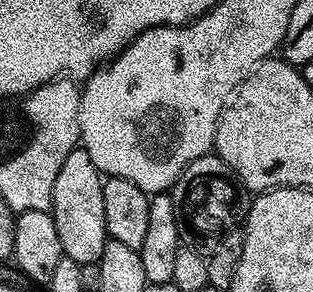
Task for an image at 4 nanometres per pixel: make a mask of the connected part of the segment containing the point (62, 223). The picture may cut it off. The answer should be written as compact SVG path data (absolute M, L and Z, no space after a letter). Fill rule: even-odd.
M77 147L70 151L70 155L66 155L66 160L58 171L58 179L54 179L50 210L54 227L58 227L58 239L62 242L65 257L74 259L74 263L81 267L95 266L110 240L106 231L106 210L102 203L104 183L105 178L98 171L98 167L94 167L94 159L90 159L83 147Z

